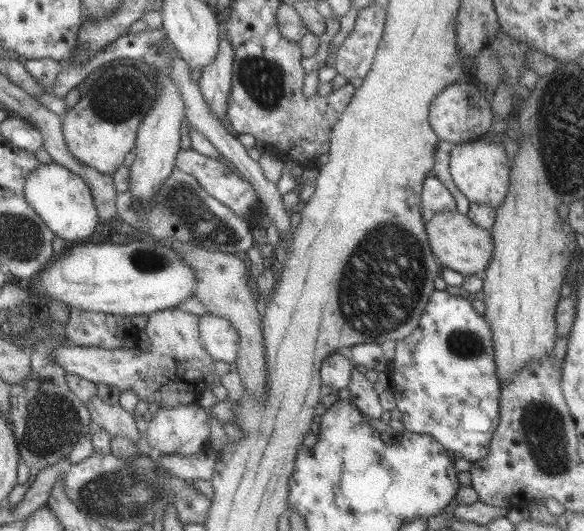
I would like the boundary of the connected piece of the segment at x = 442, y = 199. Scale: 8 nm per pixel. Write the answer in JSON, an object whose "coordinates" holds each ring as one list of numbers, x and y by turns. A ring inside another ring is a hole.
{"coordinates":[[428,176,422,182,422,193,420,193,420,210,423,214,424,220,434,213,442,211,454,211,456,208,456,201,454,197,448,192,446,187,438,181,435,177]]}

